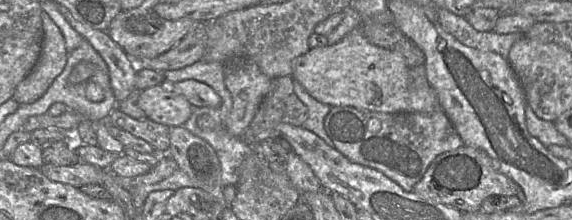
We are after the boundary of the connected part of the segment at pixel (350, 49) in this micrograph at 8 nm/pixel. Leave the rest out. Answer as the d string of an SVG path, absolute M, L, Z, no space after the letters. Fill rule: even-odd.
M359 25L336 44L313 48L297 57L293 61L292 78L313 98L330 106L352 106L383 113L430 113L441 108L432 87L412 89L409 71L400 52L369 43Z

